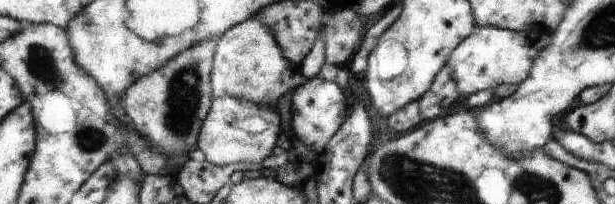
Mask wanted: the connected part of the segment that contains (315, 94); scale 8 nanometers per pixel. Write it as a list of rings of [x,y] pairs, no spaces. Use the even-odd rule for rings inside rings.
[[[312,78],[306,80],[292,93],[291,101],[291,128],[307,146],[314,147],[319,154],[334,138],[335,133],[346,122],[347,98],[343,94],[343,88],[338,83],[329,82],[326,79]]]

